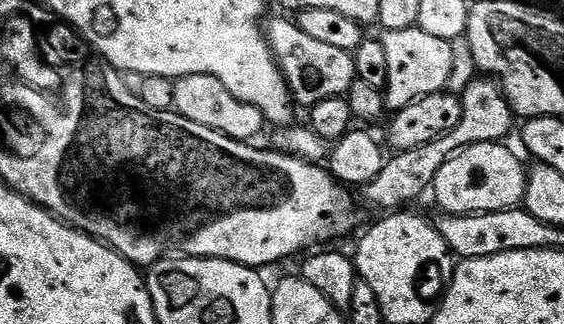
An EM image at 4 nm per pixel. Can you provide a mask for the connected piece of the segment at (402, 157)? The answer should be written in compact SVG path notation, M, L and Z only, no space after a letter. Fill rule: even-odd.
M495 80L472 81L470 87L466 87L466 91L460 97L460 106L462 119L458 119L458 127L454 127L454 131L425 145L393 152L385 160L382 171L378 171L378 179L363 186L362 193L374 208L384 209L383 211L400 211L411 206L408 205L411 201L418 200L423 195L424 189L426 193L426 187L432 186L438 171L442 171L442 163L446 163L454 154L471 145L491 141L503 142L504 136L512 129L513 111Z

